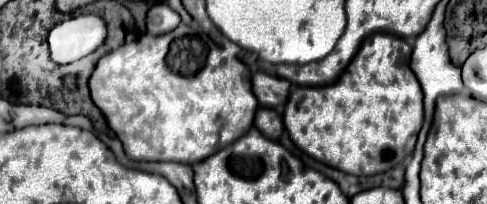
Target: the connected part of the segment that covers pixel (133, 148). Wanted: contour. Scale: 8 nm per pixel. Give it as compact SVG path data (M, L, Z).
M184 23L166 35L142 35L104 55L96 63L88 85L94 105L106 115L108 125L122 141L126 155L132 159L178 161L190 165L202 161L230 145L230 141L242 137L242 133L252 127L258 107L250 89L248 67L236 57L226 57L206 33Z

